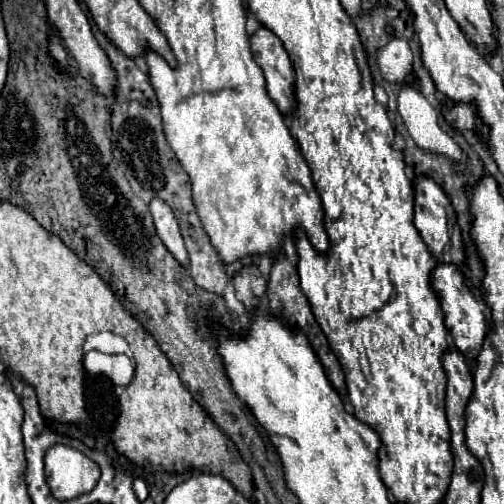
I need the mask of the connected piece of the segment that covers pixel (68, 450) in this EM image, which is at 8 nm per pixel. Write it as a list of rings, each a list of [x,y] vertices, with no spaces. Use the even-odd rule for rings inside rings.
[[[53,445],[45,453],[45,473],[51,493],[65,501],[91,491],[101,477],[101,467],[73,447]]]

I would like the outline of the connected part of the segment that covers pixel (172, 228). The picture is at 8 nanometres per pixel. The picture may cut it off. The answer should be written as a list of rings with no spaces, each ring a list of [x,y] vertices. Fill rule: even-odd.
[[[159,199],[159,201],[151,201],[149,211],[155,219],[157,235],[161,237],[161,241],[165,243],[169,253],[179,261],[179,265],[189,267],[189,255],[187,255],[187,249],[185,249],[185,243],[183,243],[183,237],[179,233],[179,225],[173,217],[171,207]]]

